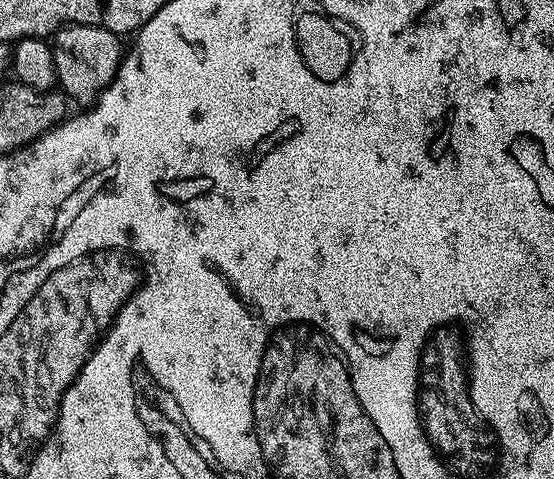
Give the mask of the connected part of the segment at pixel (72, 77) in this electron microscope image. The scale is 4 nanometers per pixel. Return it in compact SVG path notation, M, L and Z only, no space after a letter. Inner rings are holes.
M68 23L53 33L51 43L57 84L70 101L78 100L81 106L92 104L116 76L123 55L123 47L117 40L120 40L118 33L86 24Z

